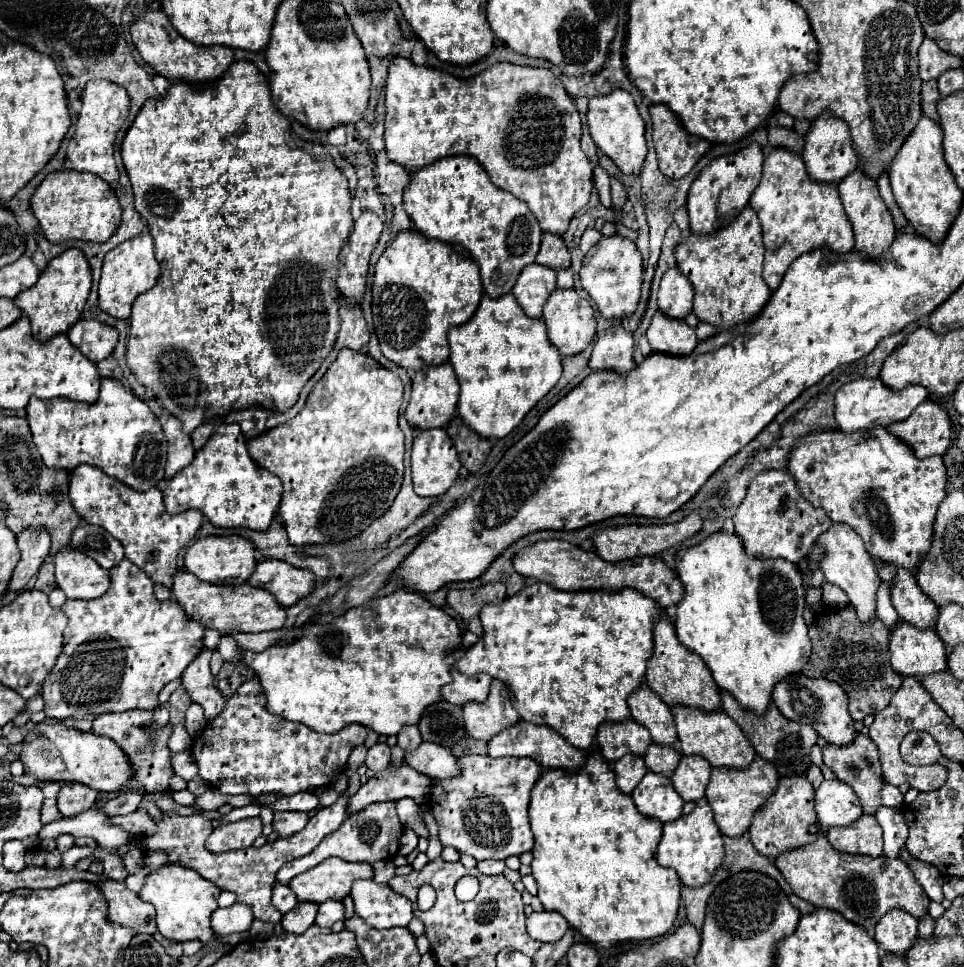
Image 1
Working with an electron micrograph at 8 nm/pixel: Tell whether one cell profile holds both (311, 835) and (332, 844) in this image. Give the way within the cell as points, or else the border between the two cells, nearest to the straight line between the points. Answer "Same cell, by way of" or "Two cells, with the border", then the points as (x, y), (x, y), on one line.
Two cells, with the border (277, 881), (276, 874), (284, 864), (312, 852), (328, 834), (338, 830), (349, 815)

